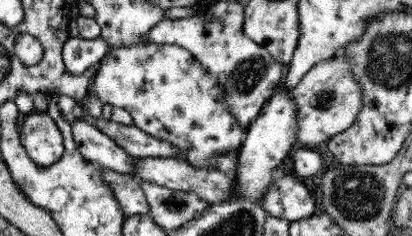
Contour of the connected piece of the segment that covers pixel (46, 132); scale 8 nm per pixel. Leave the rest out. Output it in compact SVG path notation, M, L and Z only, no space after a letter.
M33 111L19 121L21 143L39 168L52 166L63 155L63 136L49 114Z

